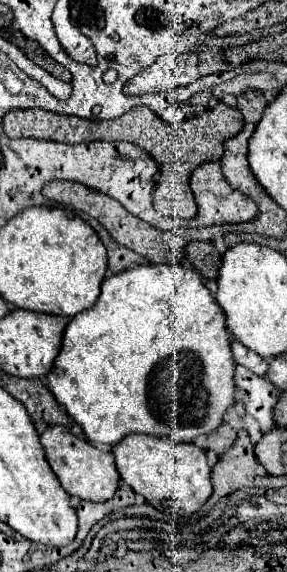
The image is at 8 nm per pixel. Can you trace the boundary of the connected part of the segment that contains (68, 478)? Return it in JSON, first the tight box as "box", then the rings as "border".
{"box":[40,425,120,501],"border":[[[52,425],[40,435],[40,443],[46,451],[46,461],[56,473],[60,485],[68,495],[76,495],[86,501],[106,501],[118,489],[120,475],[114,465],[114,455],[110,451],[100,451],[88,441],[72,435],[62,425]]]}

